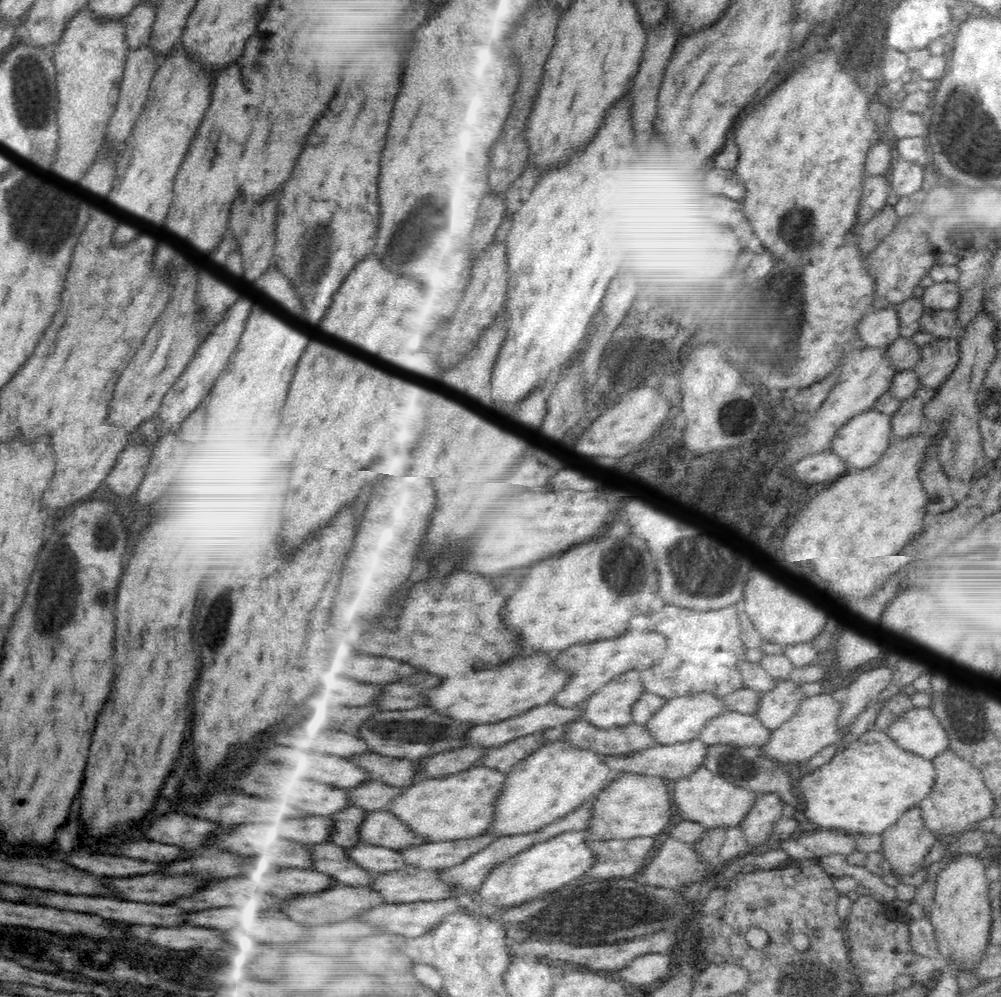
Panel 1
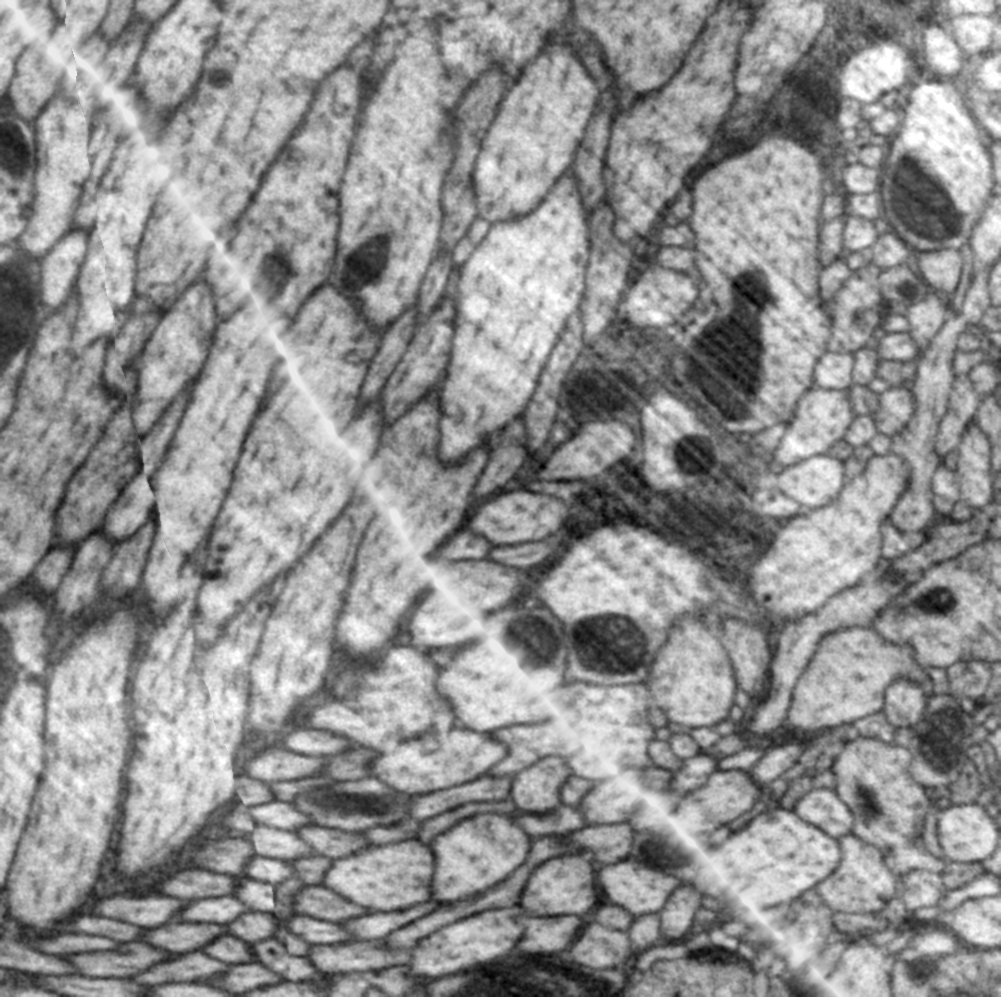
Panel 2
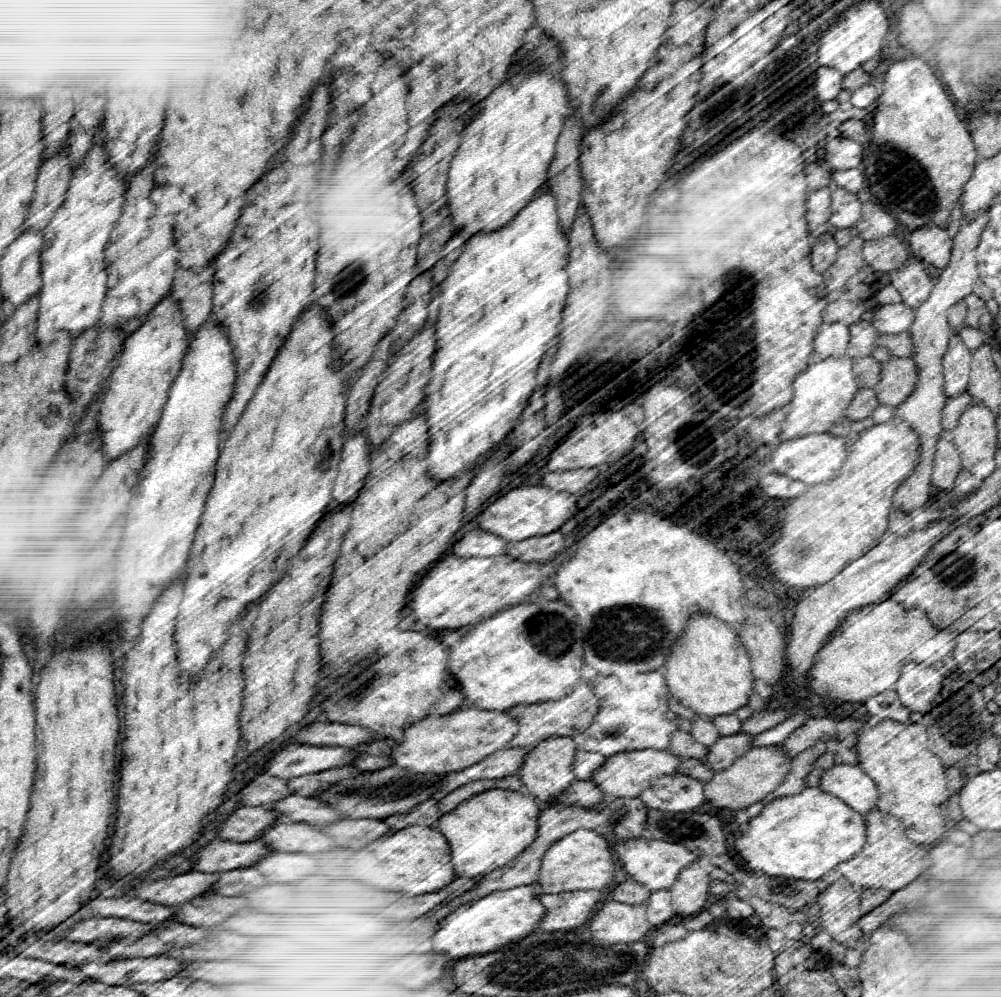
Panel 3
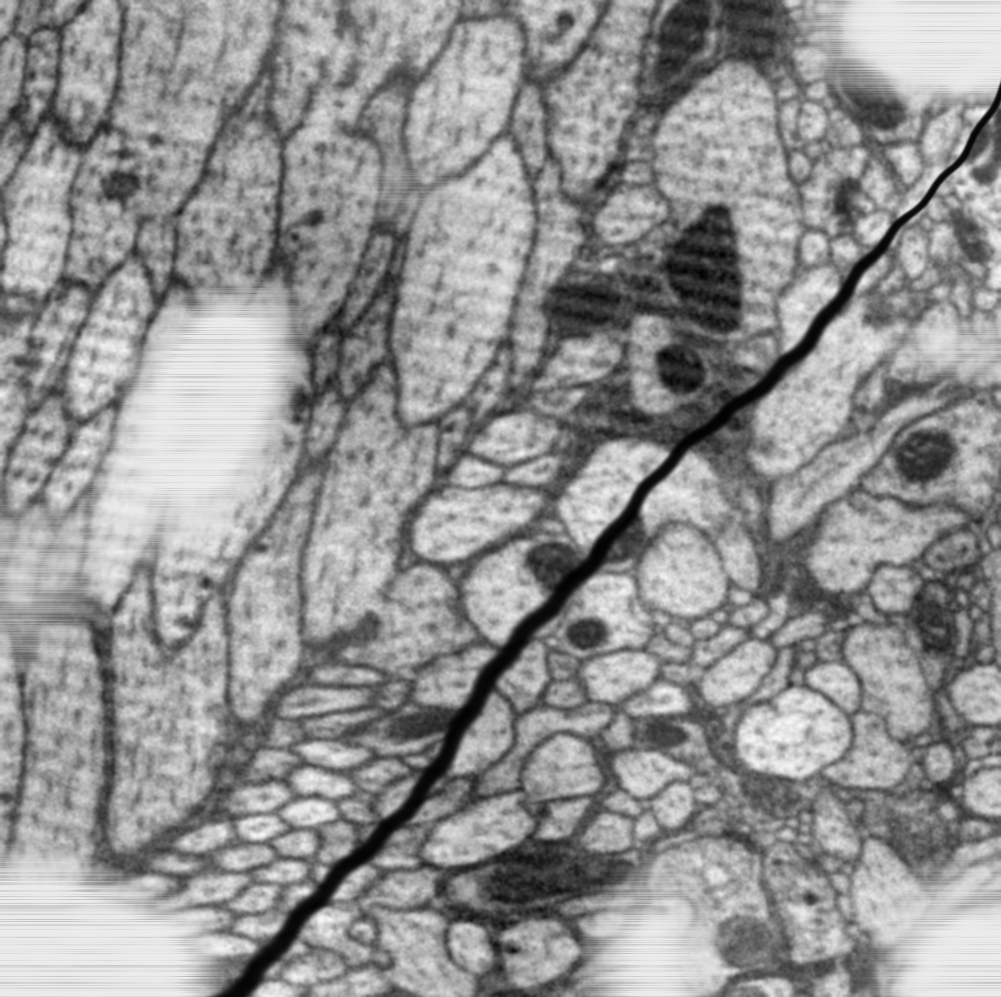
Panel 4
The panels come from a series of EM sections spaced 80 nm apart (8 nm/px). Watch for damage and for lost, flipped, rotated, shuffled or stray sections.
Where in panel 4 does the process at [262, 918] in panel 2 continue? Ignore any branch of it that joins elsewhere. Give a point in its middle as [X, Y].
[300, 843]

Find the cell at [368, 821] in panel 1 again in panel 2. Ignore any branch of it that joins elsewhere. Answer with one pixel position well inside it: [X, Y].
[314, 901]

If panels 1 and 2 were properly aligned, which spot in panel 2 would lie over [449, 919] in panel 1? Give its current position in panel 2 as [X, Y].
[368, 987]

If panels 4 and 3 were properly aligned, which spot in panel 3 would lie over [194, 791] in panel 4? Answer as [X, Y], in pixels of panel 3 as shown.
[193, 847]

